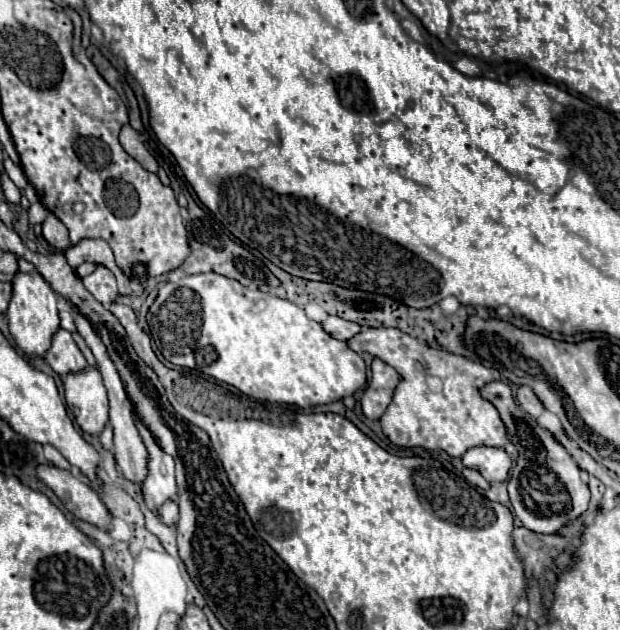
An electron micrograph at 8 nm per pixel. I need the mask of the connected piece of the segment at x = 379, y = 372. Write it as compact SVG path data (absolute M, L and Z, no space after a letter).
M374 357L372 379L370 379L370 383L364 389L362 399L360 399L362 413L372 421L378 421L382 417L382 413L386 411L398 383L400 383L400 375L396 373L396 369L392 369L382 359Z

